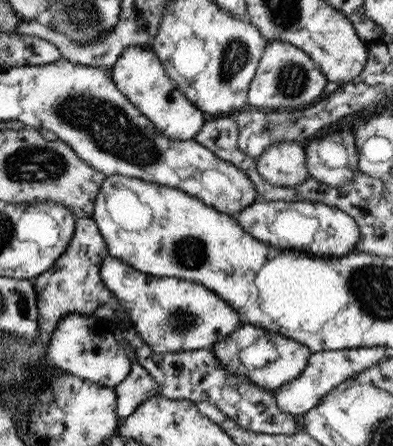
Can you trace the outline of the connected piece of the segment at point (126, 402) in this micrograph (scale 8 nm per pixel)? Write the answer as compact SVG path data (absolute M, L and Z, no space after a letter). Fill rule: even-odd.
M122 336L116 337L119 347L122 347L124 354L130 362L130 371L126 379L113 387L115 391L115 412L123 419L128 417L137 405L146 401L149 397L159 395L159 385L152 380L152 377L136 364L134 349L130 348Z

